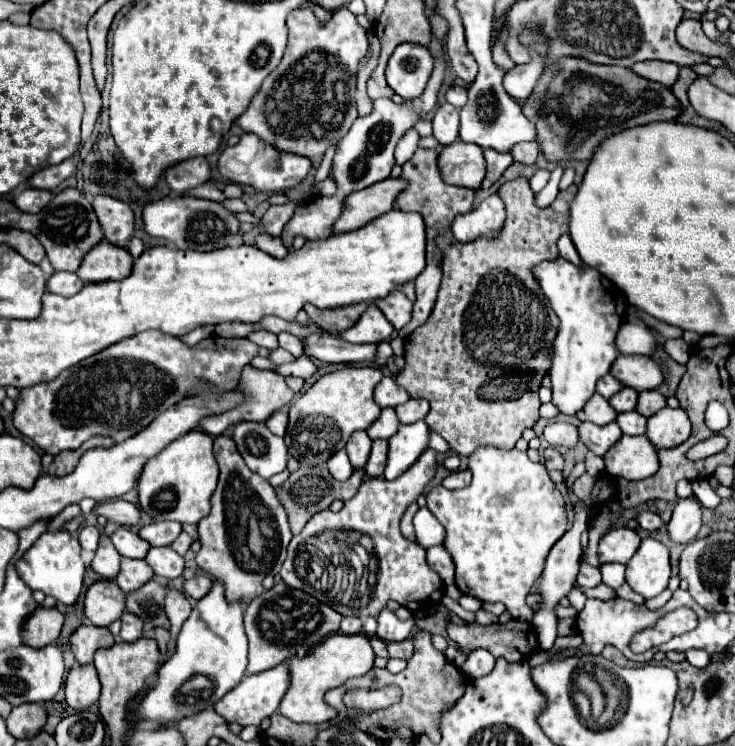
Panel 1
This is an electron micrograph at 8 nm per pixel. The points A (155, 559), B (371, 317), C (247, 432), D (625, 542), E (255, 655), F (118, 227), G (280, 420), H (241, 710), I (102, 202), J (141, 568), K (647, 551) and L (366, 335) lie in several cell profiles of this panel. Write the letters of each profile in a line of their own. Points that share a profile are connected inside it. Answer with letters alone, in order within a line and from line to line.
A
B L
C
D
E
F I
G
H
J
K

